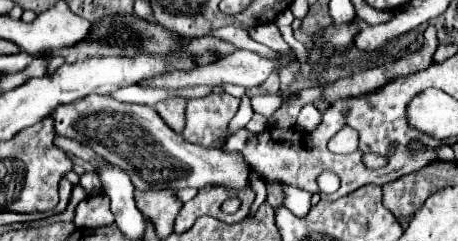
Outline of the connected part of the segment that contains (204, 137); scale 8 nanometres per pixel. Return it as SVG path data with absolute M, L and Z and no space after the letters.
M209 94L187 102L187 124L183 136L187 142L201 146L217 146L225 138L227 122L239 110L241 100L229 94Z

